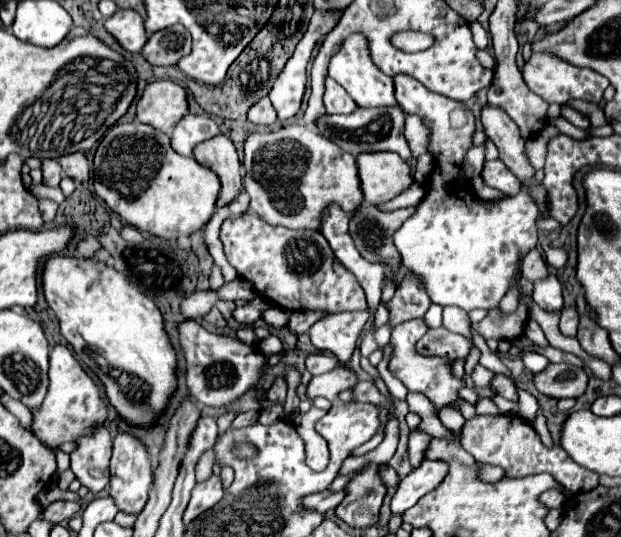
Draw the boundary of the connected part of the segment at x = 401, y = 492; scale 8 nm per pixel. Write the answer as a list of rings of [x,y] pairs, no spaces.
[[[424,460],[418,468],[414,468],[408,476],[402,478],[398,484],[390,508],[394,514],[402,514],[408,508],[412,508],[426,492],[434,490],[446,476],[448,466],[438,460]]]

